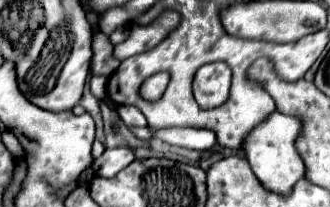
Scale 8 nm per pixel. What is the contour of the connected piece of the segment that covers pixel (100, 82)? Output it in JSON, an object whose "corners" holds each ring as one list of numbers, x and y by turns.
{"corners":[[92,77,90,91,96,99,104,99,106,97,106,77]]}

